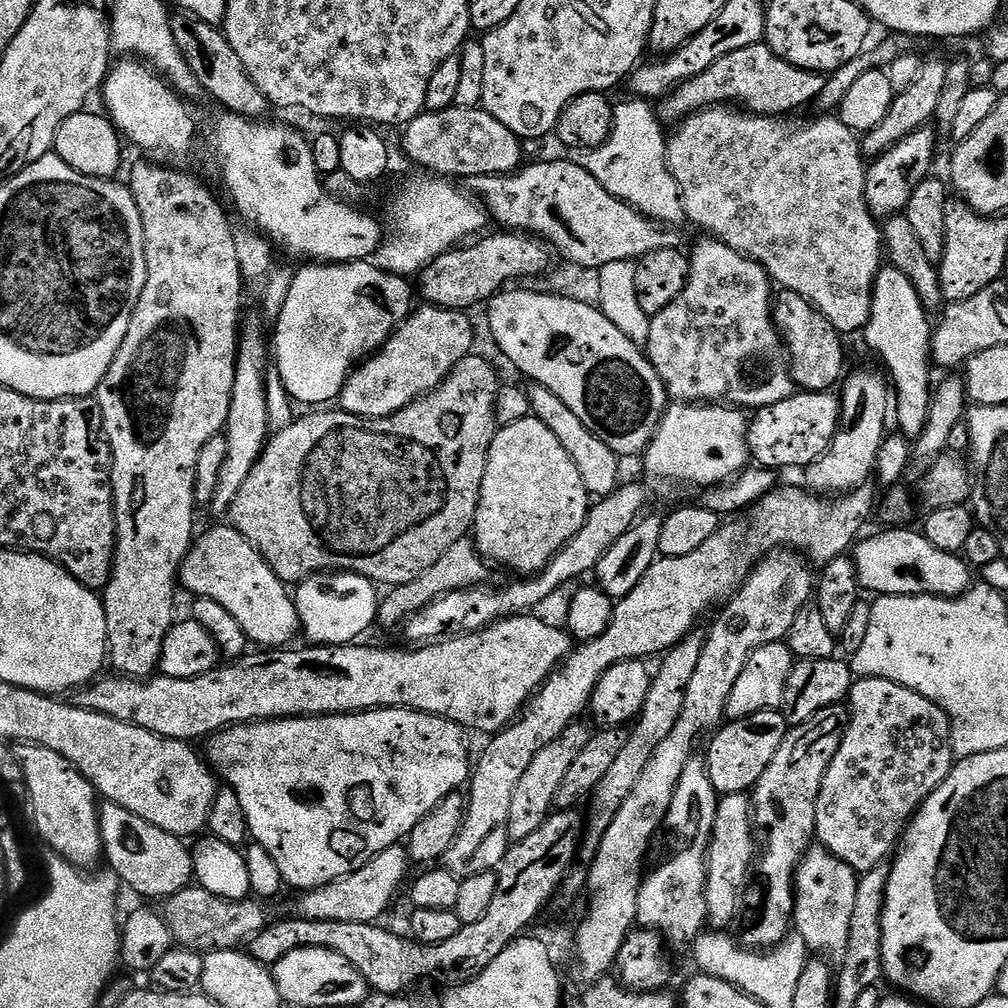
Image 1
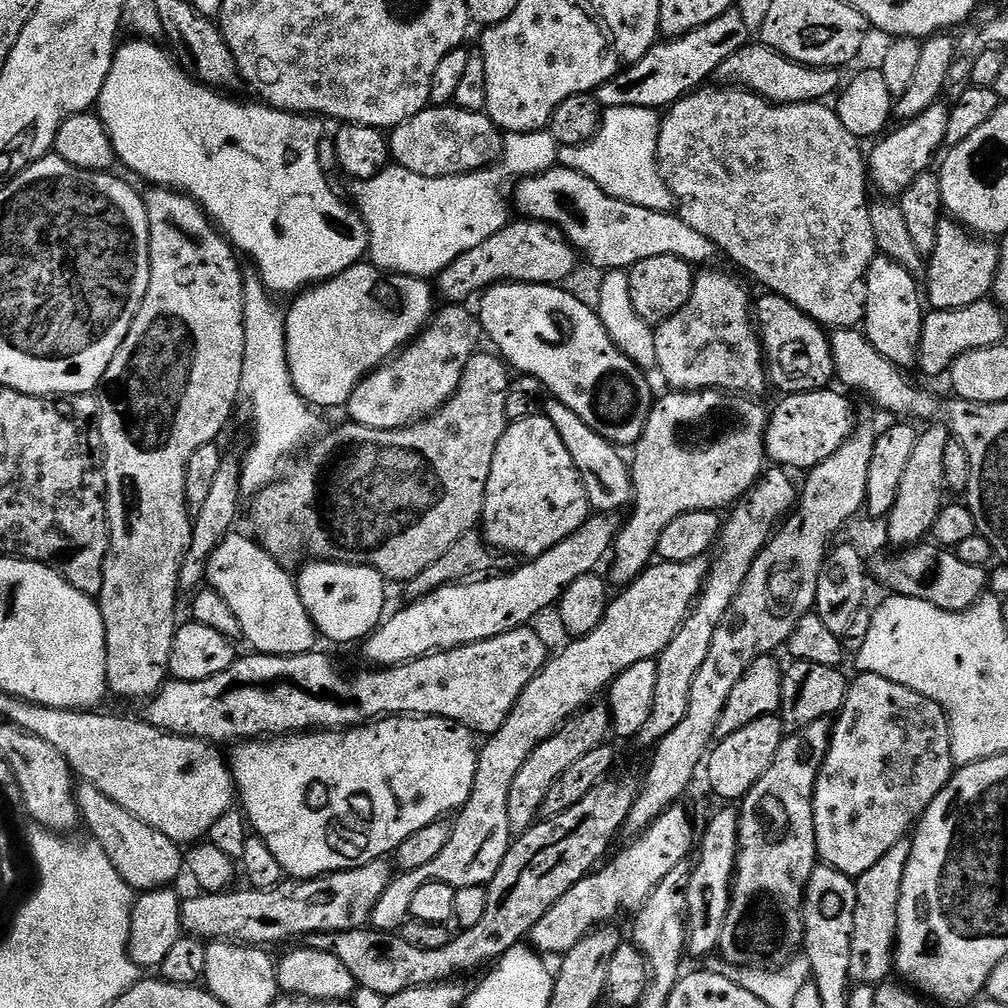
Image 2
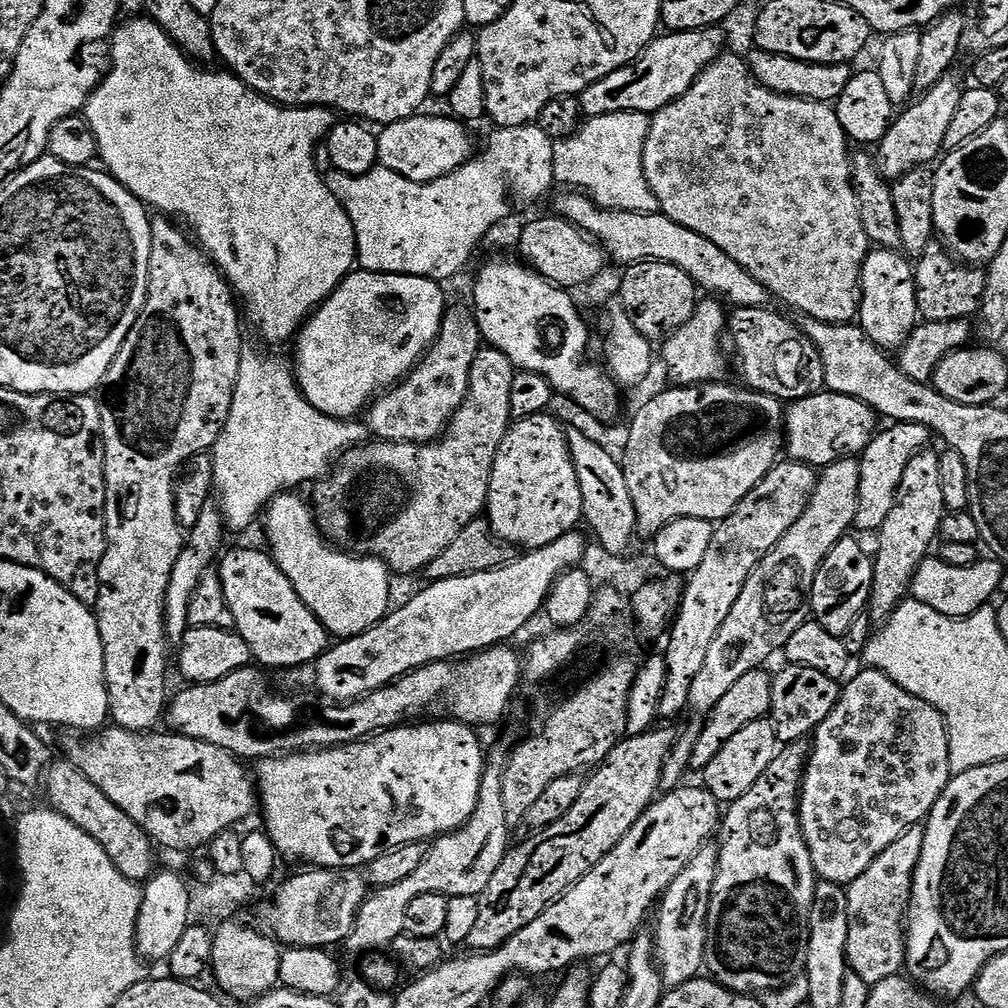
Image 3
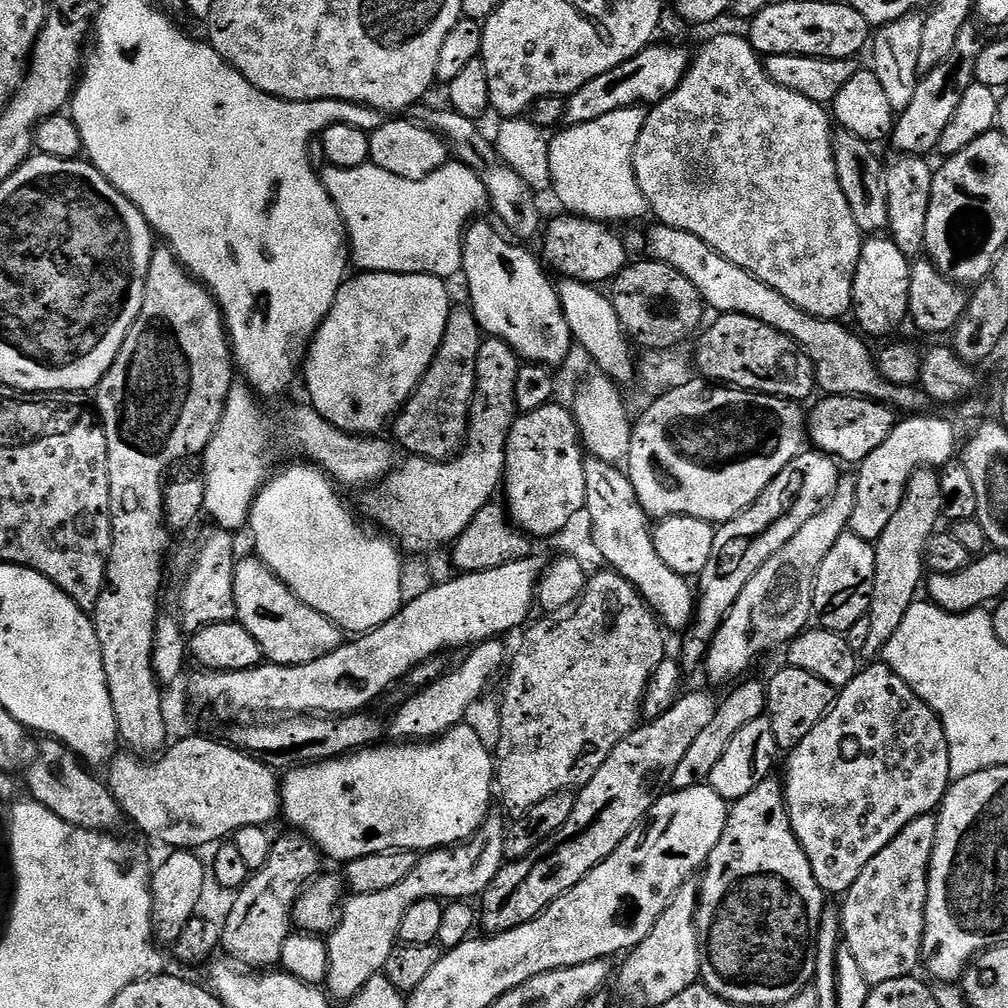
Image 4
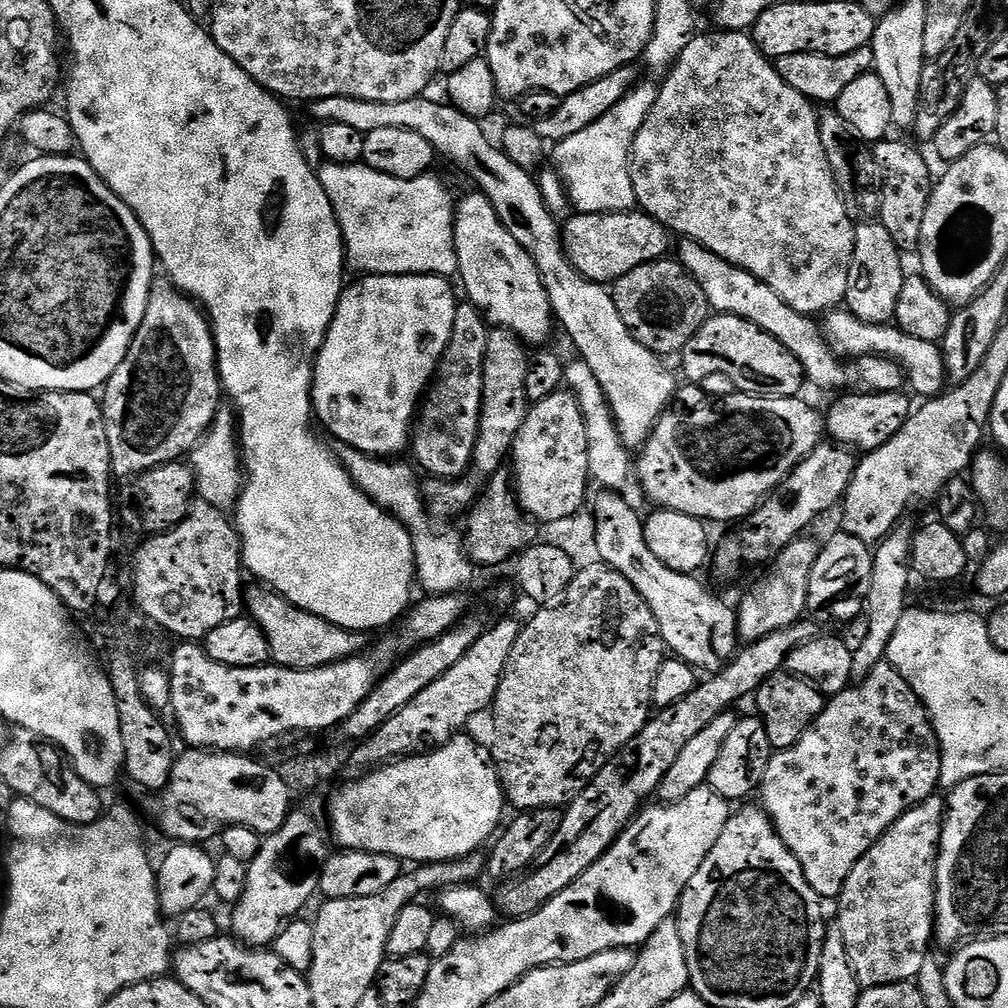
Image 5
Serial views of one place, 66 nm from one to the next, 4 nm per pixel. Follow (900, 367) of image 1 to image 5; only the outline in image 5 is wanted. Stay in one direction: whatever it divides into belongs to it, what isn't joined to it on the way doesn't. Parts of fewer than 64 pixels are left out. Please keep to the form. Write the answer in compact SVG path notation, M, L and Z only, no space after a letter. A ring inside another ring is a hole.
M860 222L856 224L854 238L854 258L850 262L846 298L847 311L867 324L886 324L896 319L898 298L902 295L902 286L906 269L905 257L894 246L894 238L886 231L886 226L879 222Z

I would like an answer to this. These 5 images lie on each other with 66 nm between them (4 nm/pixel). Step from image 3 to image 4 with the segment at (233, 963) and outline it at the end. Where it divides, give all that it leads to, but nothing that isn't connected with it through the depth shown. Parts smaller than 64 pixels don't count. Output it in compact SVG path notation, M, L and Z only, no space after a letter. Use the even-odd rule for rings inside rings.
M303 834L291 835L273 843L268 861L253 871L243 888L236 893L220 943L223 951L228 951L237 965L249 964L252 970L268 970L281 963L286 952L284 947L288 944L288 931L294 928L292 908L300 893L321 875L320 849Z

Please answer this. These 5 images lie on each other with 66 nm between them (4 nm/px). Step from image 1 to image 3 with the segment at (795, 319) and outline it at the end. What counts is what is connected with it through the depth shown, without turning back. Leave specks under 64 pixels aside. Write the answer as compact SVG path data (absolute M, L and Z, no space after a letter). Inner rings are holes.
M772 306L736 308L733 313L727 317L726 332L736 343L736 360L744 375L743 383L751 391L765 392L781 402L801 400L825 391L822 358L795 319L787 320Z

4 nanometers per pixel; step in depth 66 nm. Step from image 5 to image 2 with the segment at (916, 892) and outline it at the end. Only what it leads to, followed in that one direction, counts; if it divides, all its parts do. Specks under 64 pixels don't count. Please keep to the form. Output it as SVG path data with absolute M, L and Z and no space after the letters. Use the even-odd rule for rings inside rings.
M905 838L890 846L866 874L855 877L856 905L854 906L854 930L850 934L850 974L853 985L879 985L894 972L896 955L896 922L898 902L902 894L902 878L906 874L906 862L910 862L911 839Z

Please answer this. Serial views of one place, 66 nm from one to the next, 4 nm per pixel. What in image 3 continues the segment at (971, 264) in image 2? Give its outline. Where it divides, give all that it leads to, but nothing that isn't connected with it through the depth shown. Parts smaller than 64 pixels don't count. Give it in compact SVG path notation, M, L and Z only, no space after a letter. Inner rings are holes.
M933 242L926 246L926 254L915 261L916 301L920 316L934 322L968 320L980 310L986 286L986 272L983 267L969 266L956 259L943 243Z

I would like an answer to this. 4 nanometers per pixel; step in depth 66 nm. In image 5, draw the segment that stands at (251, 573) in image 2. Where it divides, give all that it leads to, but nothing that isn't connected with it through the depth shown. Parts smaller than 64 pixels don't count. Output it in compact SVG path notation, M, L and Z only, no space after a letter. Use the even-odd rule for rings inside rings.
M256 586L246 596L246 612L265 634L268 635L272 660L277 665L310 670L327 664L336 664L347 656L355 656L365 651L365 633L348 632L345 628L334 626L298 606L294 606L278 593L264 586Z

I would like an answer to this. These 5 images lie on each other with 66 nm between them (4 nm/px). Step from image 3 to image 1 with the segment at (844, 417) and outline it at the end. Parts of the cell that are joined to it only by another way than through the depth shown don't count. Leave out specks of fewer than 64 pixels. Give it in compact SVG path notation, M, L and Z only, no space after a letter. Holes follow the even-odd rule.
M800 390L774 406L759 409L751 417L748 426L748 451L759 467L803 470L827 450L839 428L840 401L832 392Z

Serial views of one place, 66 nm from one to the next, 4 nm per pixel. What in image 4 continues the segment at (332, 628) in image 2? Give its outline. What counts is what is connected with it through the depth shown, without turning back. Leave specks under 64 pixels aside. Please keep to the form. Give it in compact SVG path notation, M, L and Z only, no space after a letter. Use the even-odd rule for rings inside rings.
M304 464L277 471L257 494L247 523L256 543L255 555L289 590L302 598L306 606L318 610L318 614L332 620L345 633L363 634L374 630L382 626L382 622L390 622L405 603L401 549L375 527L356 521L355 514L336 493L337 485L327 472Z

